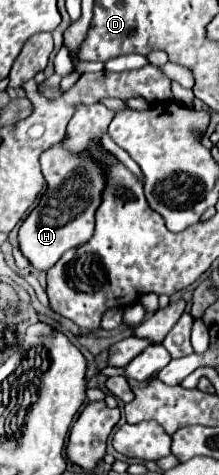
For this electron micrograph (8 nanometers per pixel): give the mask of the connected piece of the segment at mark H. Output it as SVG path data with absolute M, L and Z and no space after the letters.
M63 141L43 151L41 167L43 177L47 179L47 191L19 229L19 249L35 269L47 271L67 249L87 243L87 239L93 235L95 211L101 205L107 177L103 155L105 153L91 153L91 149L85 149L83 153L73 153L63 147Z

